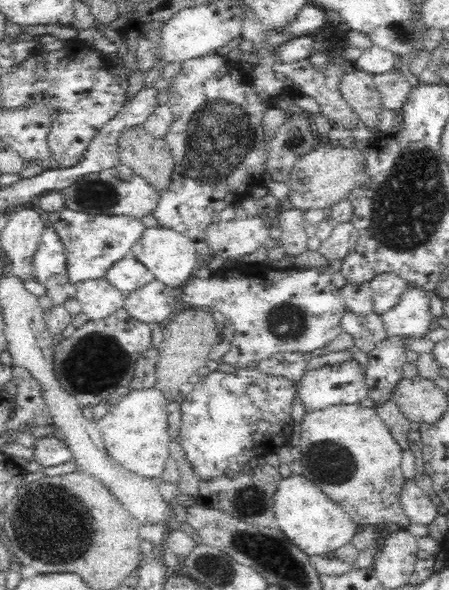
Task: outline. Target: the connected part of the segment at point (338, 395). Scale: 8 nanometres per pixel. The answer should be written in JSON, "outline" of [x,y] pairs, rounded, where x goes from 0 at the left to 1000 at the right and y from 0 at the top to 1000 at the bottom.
{"outline":[[[788,608],[722,619],[699,629],[684,629],[673,639],[661,666],[677,683],[679,697],[708,697],[755,683],[800,685],[811,675],[822,673],[813,639],[813,624],[800,620]]]}

